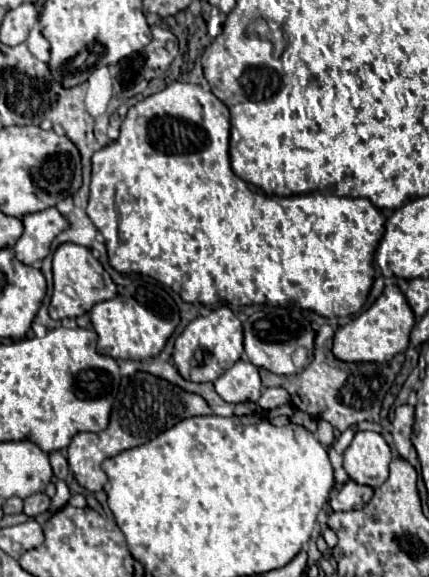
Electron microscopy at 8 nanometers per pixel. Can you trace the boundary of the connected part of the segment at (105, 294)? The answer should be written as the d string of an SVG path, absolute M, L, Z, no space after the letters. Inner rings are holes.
M65 242L61 244L55 254L53 254L53 296L51 296L51 306L49 306L49 316L53 320L61 320L61 318L77 318L87 314L95 304L105 302L115 298L117 294L117 286L111 280L111 276L103 270L103 266L99 264L99 260L93 258L91 250L79 244L71 244ZM65 288L73 288L75 290L75 298L71 298Z

